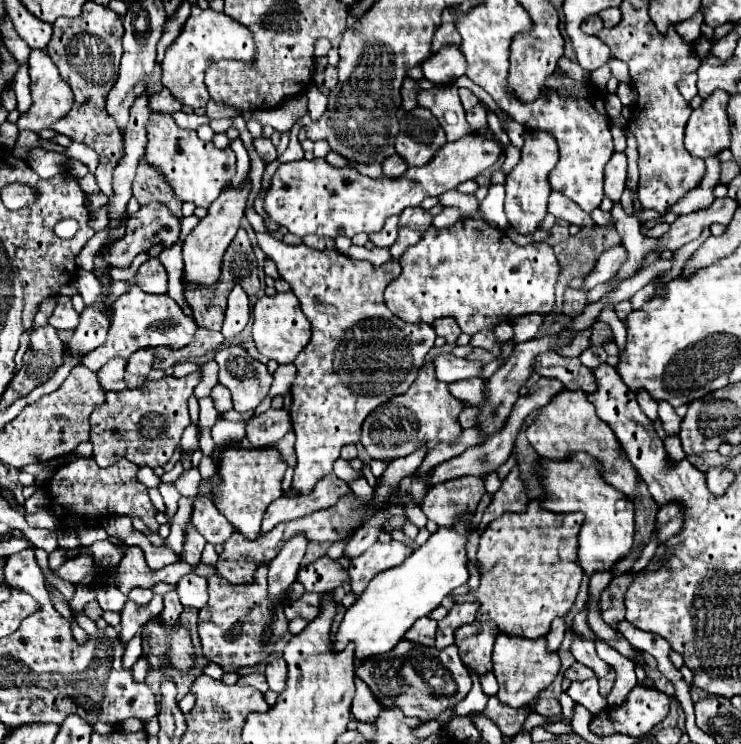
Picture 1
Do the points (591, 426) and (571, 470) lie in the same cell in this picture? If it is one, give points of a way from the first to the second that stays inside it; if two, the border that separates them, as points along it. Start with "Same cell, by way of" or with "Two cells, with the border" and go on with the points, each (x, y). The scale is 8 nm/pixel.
Two cells, with the border (540, 457), (565, 460), (566, 457), (573, 456), (574, 453), (587, 453), (594, 458), (594, 461), (598, 462), (604, 479), (611, 486), (622, 492)

